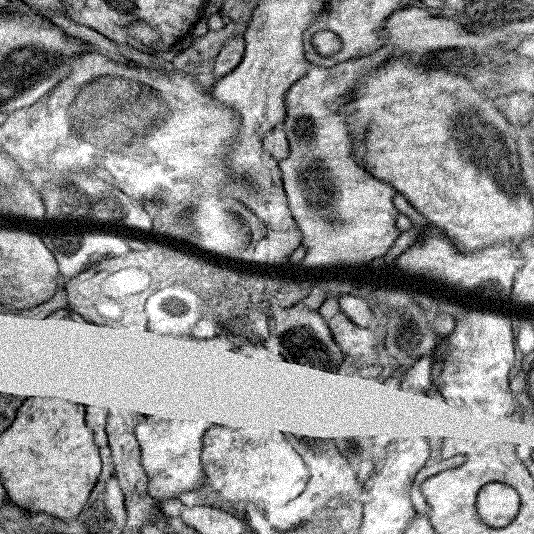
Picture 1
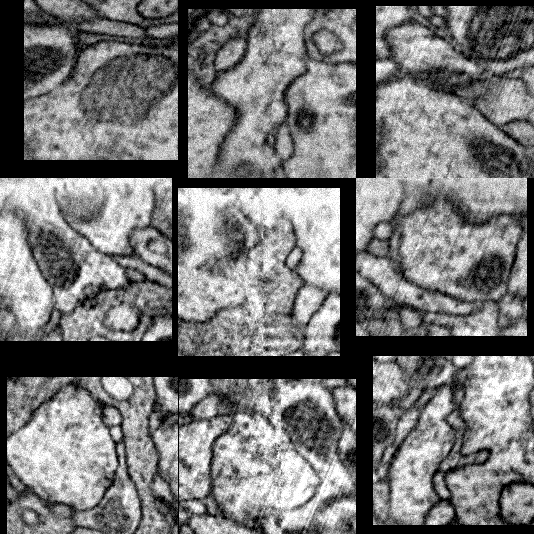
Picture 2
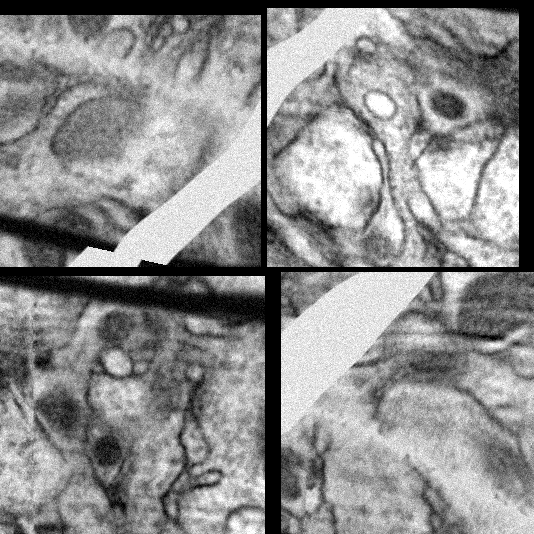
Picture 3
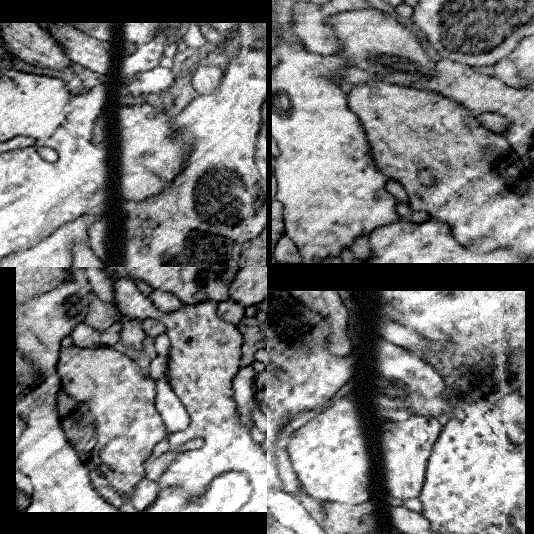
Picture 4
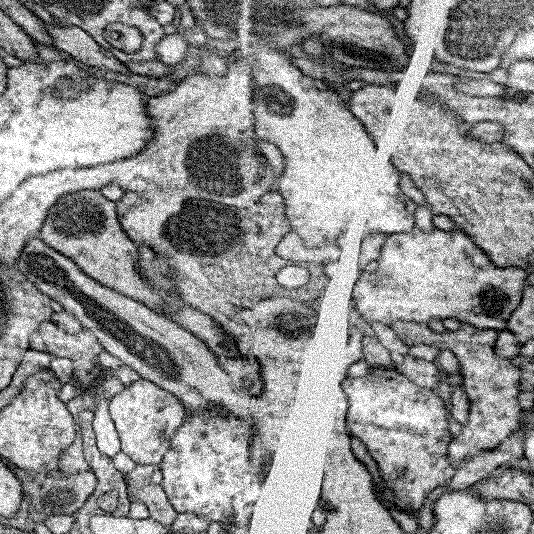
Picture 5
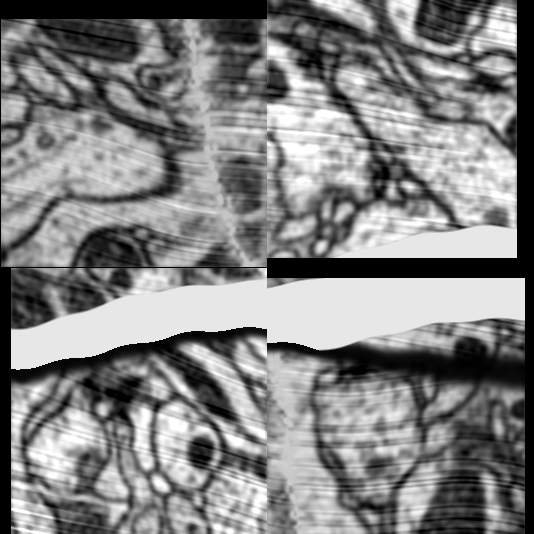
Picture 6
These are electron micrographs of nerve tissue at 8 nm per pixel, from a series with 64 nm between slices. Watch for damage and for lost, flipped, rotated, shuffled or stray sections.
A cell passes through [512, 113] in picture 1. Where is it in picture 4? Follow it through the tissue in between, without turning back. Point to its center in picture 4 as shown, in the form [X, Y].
[492, 121]

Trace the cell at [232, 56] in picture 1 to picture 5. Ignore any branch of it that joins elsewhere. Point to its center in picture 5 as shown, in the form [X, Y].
[213, 63]

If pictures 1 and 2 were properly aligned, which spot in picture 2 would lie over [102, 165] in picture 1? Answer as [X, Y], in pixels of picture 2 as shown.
[118, 142]

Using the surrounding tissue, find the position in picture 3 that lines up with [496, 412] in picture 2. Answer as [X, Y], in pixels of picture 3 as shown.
[230, 432]

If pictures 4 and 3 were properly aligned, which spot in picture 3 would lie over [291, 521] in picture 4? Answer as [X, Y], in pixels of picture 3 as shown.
[300, 248]

